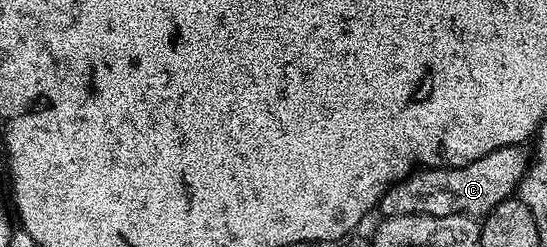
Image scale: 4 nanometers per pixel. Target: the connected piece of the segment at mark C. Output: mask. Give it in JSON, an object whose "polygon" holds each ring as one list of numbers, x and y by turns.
{"polygon":[[509,144,492,150,492,154,476,162,468,162,468,166,415,170,382,195,380,212,383,217,408,214,425,216,460,214,485,218,489,212,496,210,496,206,500,206,500,202,511,199,517,193,518,184,524,178,527,167,527,149]]}

